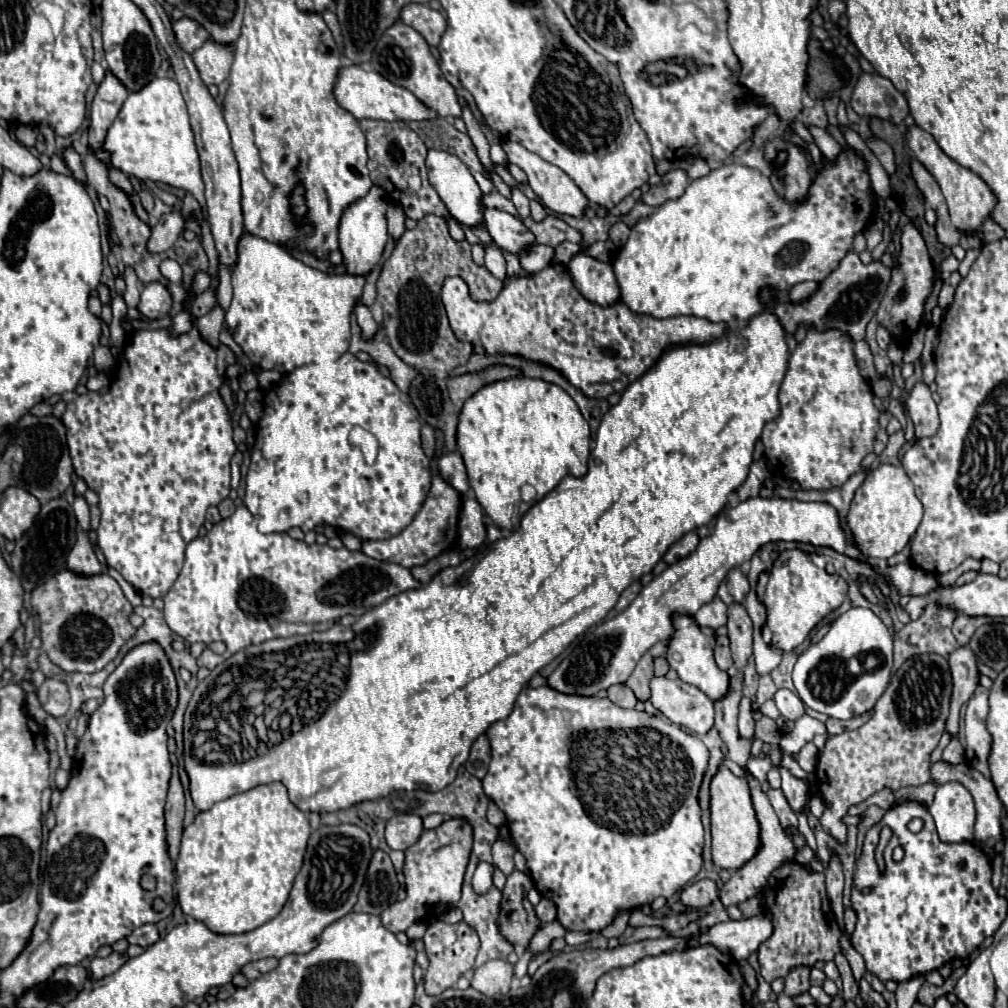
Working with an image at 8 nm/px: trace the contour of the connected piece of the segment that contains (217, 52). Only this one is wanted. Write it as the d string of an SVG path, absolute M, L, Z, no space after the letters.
M206 42L202 48L198 48L194 54L194 64L200 72L200 78L206 86L210 84L222 84L228 74L234 60L234 48L232 46L218 46L216 42Z

